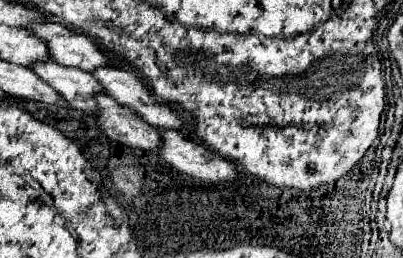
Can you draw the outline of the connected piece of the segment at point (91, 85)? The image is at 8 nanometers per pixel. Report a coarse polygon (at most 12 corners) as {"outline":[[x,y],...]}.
{"outline":[[57,62],[29,66],[71,108],[95,114],[97,80]]}

